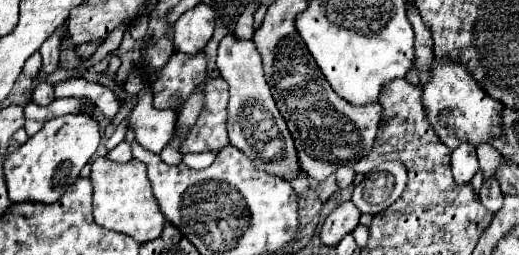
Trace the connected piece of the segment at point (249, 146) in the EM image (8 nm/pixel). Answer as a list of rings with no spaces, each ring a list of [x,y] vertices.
[[[233,33],[225,35],[219,43],[219,55],[217,55],[217,67],[221,71],[221,77],[229,85],[229,105],[227,105],[227,131],[229,131],[229,143],[243,151],[255,167],[279,175],[283,179],[297,177],[299,165],[295,159],[295,145],[287,131],[287,125],[277,111],[277,105],[271,97],[269,83],[265,81],[263,67],[261,67],[261,55],[255,49],[255,45],[247,39],[239,39]]]

